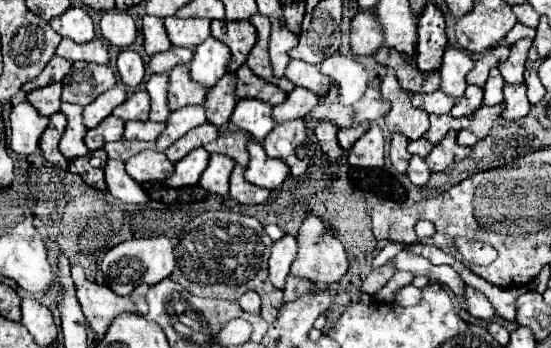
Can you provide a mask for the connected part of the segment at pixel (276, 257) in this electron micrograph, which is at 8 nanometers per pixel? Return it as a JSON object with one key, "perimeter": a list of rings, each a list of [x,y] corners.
{"perimeter":[[[283,235],[279,241],[273,243],[269,257],[269,279],[277,289],[283,289],[295,253],[297,253],[297,239],[293,235]]]}

